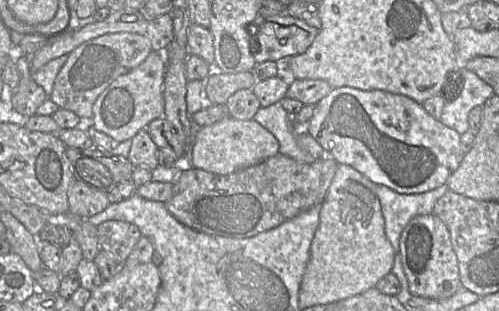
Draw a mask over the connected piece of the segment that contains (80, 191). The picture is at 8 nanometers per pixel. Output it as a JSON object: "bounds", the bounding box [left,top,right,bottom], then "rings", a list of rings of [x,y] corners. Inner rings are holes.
{"bounds":[68,180,111,219],"rings":[[[75,180],[68,190],[69,213],[84,219],[92,217],[111,204],[107,195]]]}

